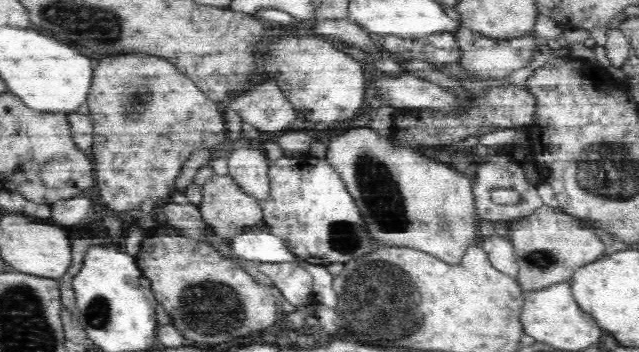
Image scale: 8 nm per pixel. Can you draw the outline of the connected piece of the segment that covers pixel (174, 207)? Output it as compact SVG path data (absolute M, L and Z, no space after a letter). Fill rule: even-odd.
M174 197L162 208L167 222L175 226L181 234L190 234L194 238L205 238L205 222L201 217L199 206Z

